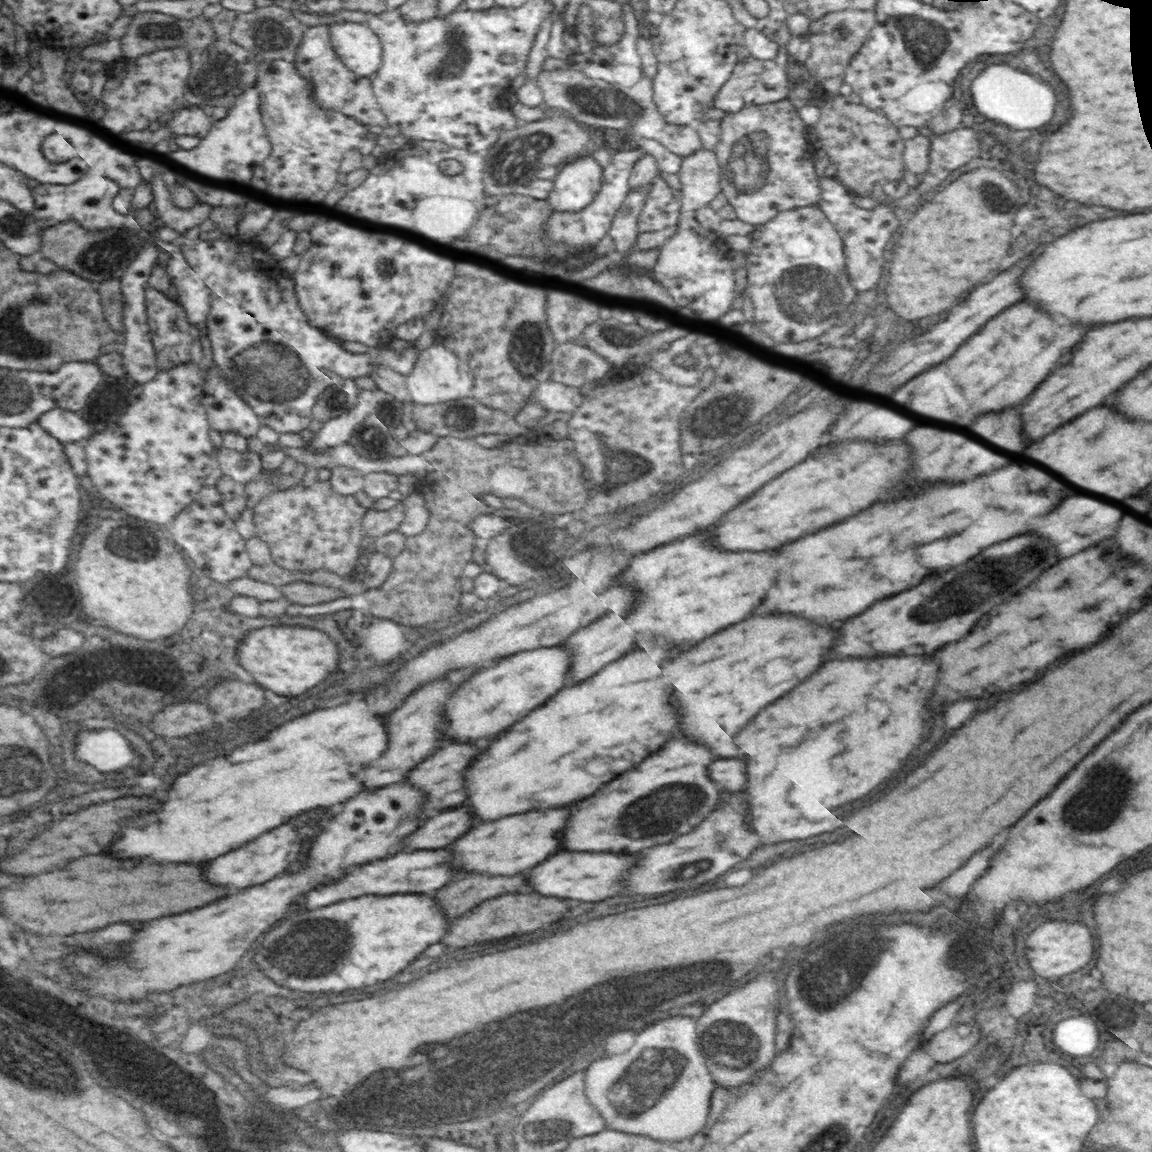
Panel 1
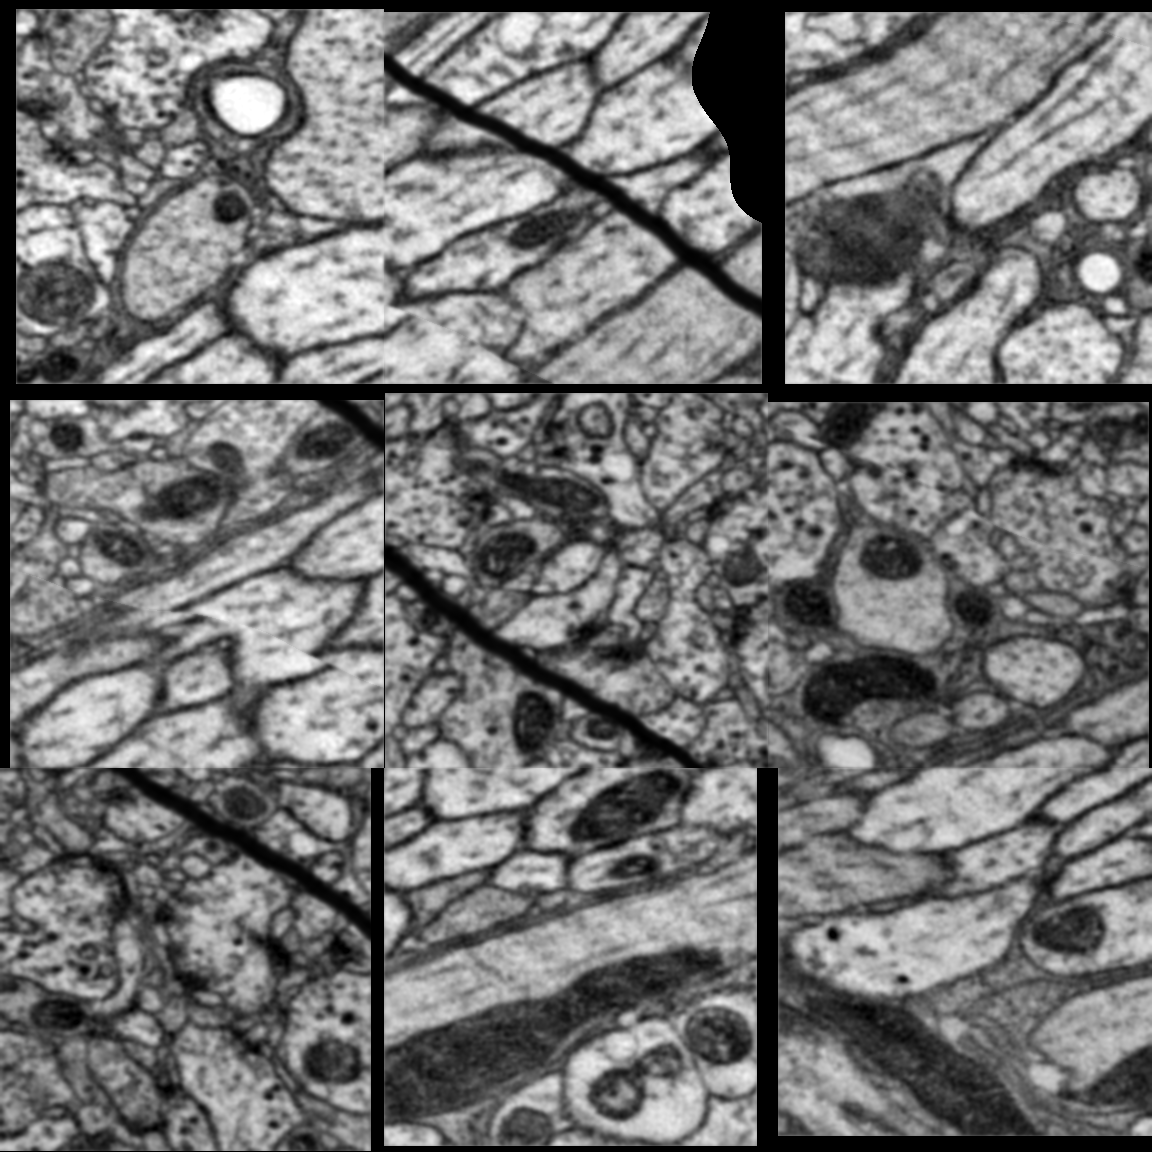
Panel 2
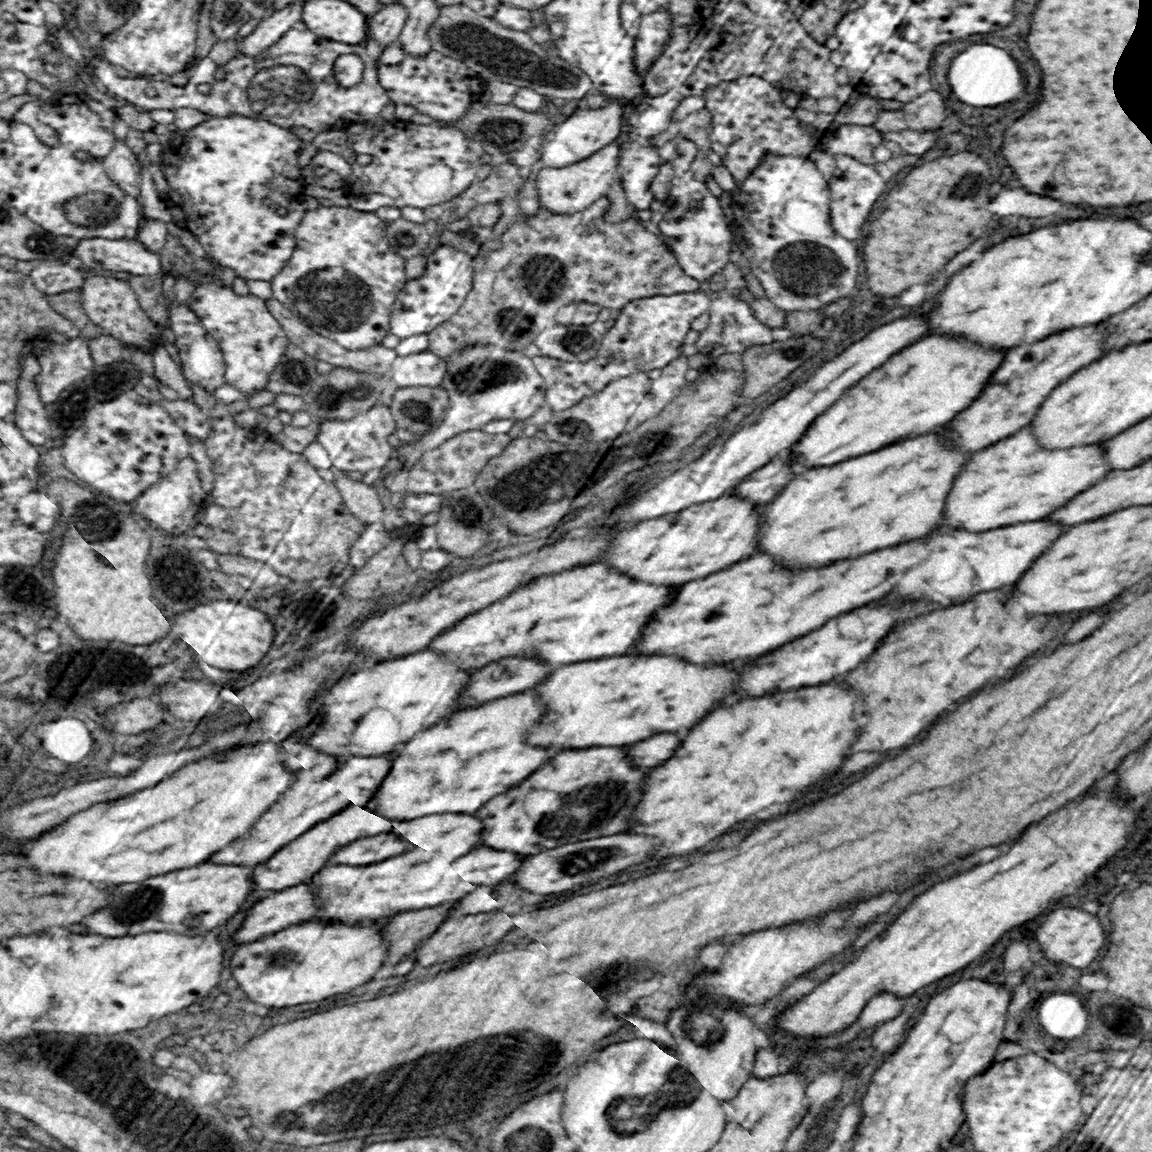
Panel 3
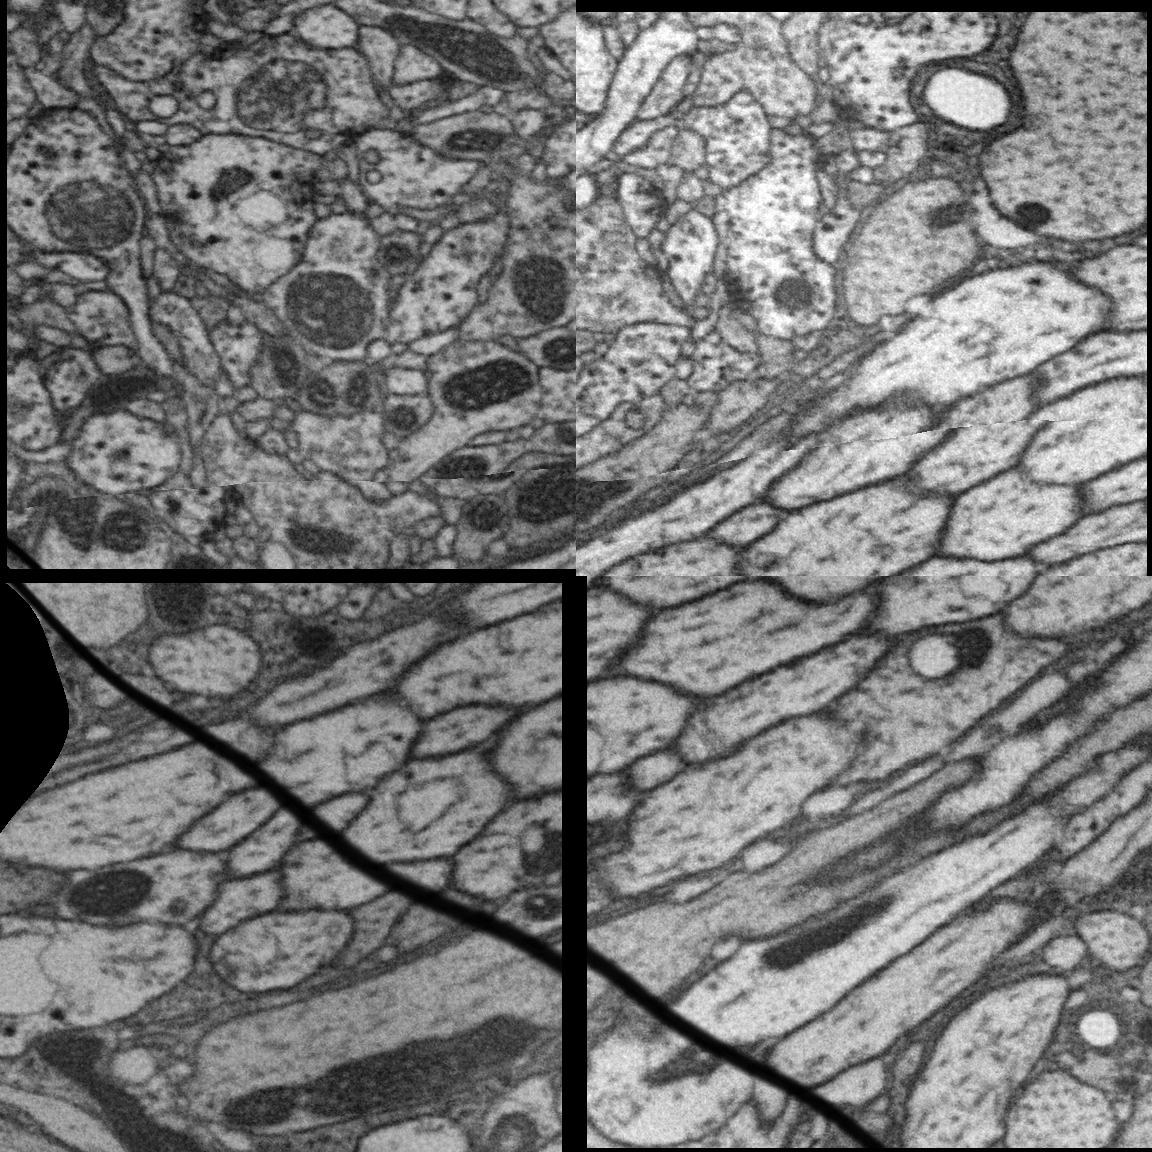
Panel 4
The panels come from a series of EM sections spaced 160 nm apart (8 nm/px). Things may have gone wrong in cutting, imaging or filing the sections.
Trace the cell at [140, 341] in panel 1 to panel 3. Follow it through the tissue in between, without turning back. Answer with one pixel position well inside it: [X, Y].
[122, 166]

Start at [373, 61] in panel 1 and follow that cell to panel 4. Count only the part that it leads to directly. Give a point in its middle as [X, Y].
[325, 27]

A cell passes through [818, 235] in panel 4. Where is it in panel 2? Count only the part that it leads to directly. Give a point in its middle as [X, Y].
[106, 227]

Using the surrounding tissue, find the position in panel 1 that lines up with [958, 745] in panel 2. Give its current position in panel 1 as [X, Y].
[191, 729]

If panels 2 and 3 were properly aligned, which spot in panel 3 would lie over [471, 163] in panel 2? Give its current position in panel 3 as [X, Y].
[848, 545]

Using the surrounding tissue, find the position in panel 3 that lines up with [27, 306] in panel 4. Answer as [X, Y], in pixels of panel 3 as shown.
[27, 293]

